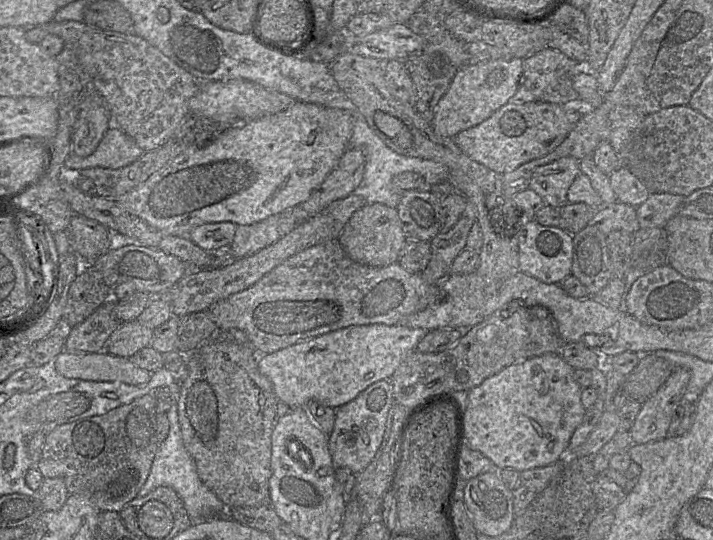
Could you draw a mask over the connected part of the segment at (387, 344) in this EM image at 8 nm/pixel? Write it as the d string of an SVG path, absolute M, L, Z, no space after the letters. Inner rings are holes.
M385 324L357 325L335 330L258 357L258 370L271 382L278 401L302 408L310 400L337 409L370 385L390 380L403 358L425 336L422 328Z

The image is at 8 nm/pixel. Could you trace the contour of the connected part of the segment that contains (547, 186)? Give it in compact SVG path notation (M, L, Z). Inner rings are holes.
M568 156L536 167L529 181L529 189L537 193L545 205L559 209L568 203L568 189L581 173L579 161Z

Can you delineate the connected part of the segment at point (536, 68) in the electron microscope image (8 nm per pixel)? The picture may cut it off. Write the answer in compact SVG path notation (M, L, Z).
M545 47L522 60L522 74L510 103L548 102L560 105L579 105L578 95L572 87L572 76L579 72L581 64L557 49Z

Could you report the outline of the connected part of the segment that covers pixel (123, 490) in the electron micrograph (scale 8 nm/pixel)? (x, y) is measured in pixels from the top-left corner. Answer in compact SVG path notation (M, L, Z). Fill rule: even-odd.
M146 394L105 415L57 427L46 436L36 467L44 479L63 479L68 493L87 491L100 512L120 513L144 485L161 444L156 437L156 401Z

